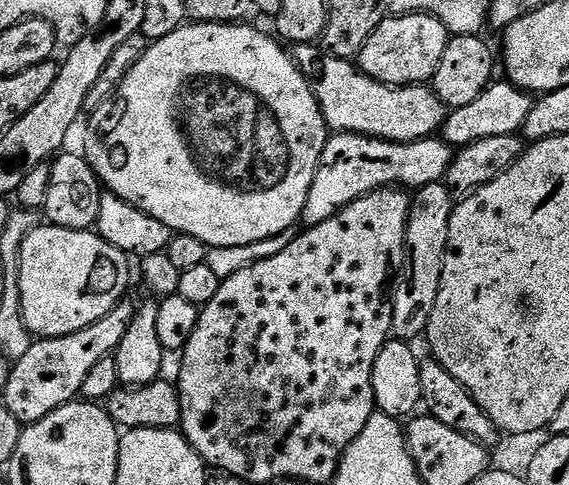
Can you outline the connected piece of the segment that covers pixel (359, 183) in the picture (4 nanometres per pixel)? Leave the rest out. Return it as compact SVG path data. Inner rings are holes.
M352 132L332 135L319 159L319 169L313 178L309 198L305 202L305 210L301 217L302 223L310 226L325 222L357 198L368 196L370 192L378 192L380 188L398 186L404 190L418 190L427 184L438 184L446 177L452 155L452 149L439 138L414 140L408 144L394 144L391 140L374 140L372 136L358 136Z

